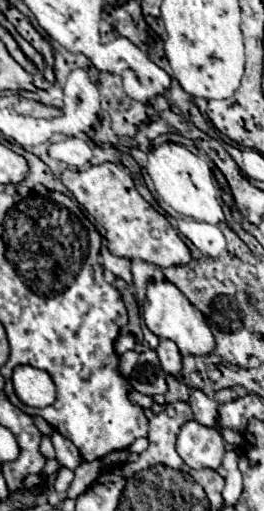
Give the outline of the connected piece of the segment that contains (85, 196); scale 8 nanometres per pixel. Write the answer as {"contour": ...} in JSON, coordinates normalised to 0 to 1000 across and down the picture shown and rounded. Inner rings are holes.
{"contour":[[[383,319],[337,327],[330,335],[246,331],[231,339],[231,358],[277,378],[277,386],[360,425],[398,448],[398,468],[413,472],[413,491],[473,507],[542,507],[602,523],[708,519],[723,511],[716,483],[686,472],[678,456],[648,436],[557,397],[511,370],[489,339],[436,319]]]}

